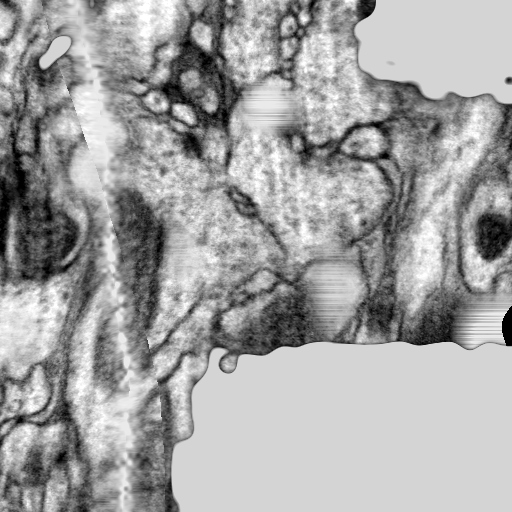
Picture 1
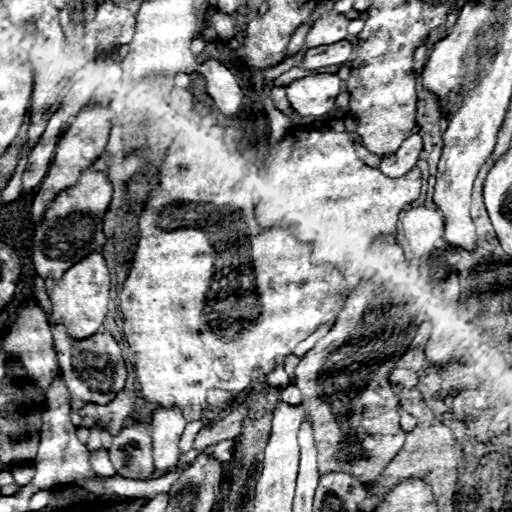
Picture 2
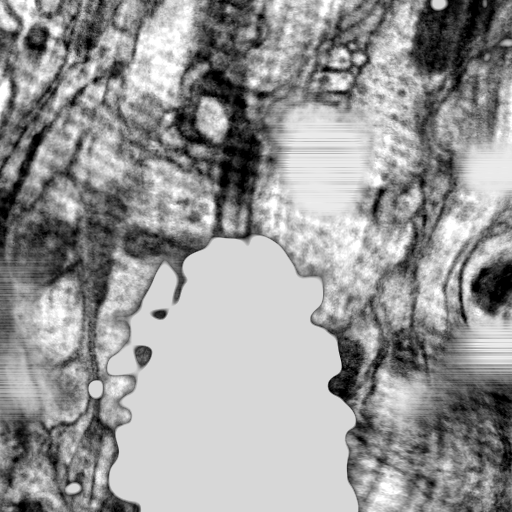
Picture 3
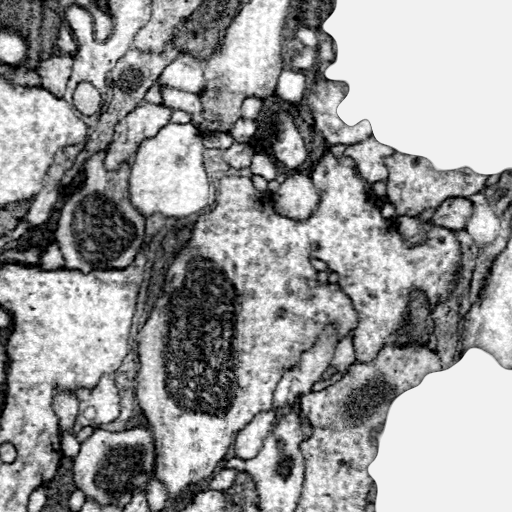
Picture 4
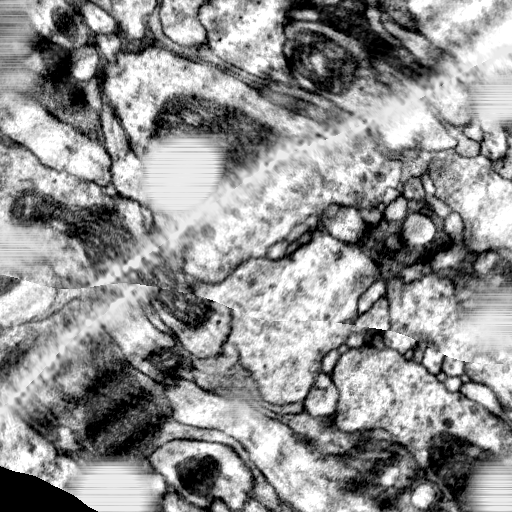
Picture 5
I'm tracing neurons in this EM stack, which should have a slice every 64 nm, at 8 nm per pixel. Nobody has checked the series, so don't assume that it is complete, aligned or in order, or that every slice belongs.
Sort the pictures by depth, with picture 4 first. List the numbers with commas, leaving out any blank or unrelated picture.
4, 1, 5, 3, 2

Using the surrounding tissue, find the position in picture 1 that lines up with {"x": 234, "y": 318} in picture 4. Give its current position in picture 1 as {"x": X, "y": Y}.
{"x": 160, "y": 248}

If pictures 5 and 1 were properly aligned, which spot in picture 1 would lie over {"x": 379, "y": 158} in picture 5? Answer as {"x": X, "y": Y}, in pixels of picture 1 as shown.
{"x": 139, "y": 142}

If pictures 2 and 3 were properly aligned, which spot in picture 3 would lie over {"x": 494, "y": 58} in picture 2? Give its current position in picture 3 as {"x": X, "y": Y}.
{"x": 495, "y": 129}

